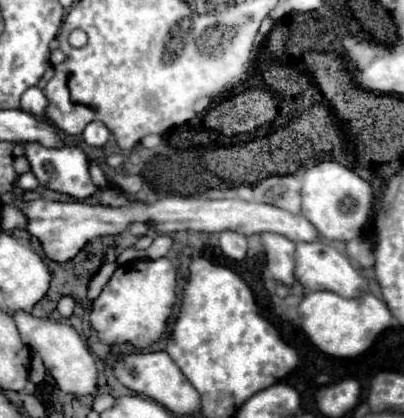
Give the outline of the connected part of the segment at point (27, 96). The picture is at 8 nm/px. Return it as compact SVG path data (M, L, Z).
M32 87L22 95L22 109L32 115L44 115L46 105L48 105L48 101L38 87Z

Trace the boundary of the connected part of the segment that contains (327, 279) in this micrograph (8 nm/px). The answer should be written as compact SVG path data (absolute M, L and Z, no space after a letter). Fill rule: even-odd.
M320 241L296 243L294 275L306 291L334 291L334 293L340 293L342 297L356 297L368 289L364 277L352 267L350 259L346 255L342 255L338 249L334 249L332 245L326 245Z

